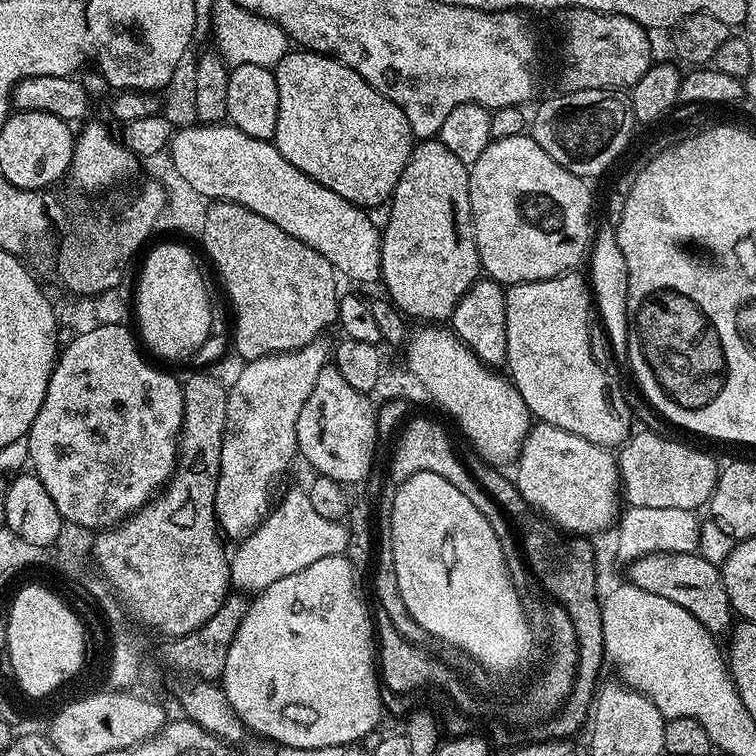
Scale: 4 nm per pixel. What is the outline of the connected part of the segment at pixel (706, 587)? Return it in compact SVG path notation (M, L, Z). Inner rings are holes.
M699 551L651 552L631 561L627 568L630 583L642 590L650 590L652 594L662 594L662 598L670 598L670 602L678 602L678 606L686 606L686 610L690 610L690 614L713 634L727 633L733 627L732 603L726 594L720 568L706 562Z

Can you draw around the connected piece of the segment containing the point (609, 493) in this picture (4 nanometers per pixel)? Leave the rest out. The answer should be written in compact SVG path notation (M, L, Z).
M543 422L533 423L520 448L520 455L514 461L515 468L514 479L518 490L522 490L522 498L526 498L526 502L530 502L530 506L545 520L569 534L595 537L595 532L604 532L611 524L613 527L621 515L622 489L617 457L601 444L586 442L586 438L570 434L570 430Z

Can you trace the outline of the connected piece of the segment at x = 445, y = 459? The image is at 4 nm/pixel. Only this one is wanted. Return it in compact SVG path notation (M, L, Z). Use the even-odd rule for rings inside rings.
M409 419L395 441L390 463L392 465L386 470L389 477L405 476L410 478L419 472L442 474L442 478L446 478L446 482L450 482L450 486L458 486L458 490L462 490L462 494L466 494L466 498L470 498L470 502L474 502L474 506L478 506L478 510L482 510L486 522L490 522L490 526L494 526L494 534L498 534L498 542L502 546L502 554L506 558L508 573L514 582L516 593L520 595L522 606L525 608L528 604L528 579L533 574L522 555L521 545L518 543L517 537L516 540L512 537L514 535L513 529L504 513L500 511L499 506L492 501L490 494L486 494L484 488L478 486L478 482L468 473L463 459L459 455L456 457L456 452L452 449L452 440L444 433L443 426L435 424L432 420Z

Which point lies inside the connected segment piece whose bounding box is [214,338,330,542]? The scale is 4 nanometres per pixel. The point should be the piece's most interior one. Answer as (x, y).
(264, 402)

